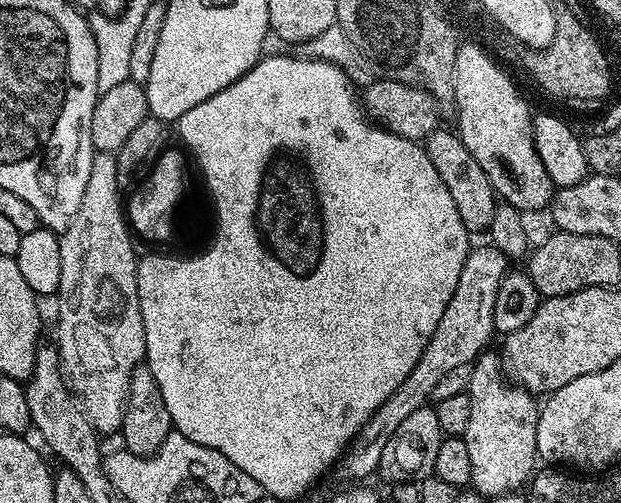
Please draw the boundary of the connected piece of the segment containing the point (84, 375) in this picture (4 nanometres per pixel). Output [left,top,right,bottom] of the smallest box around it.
[54,152,146,434]

